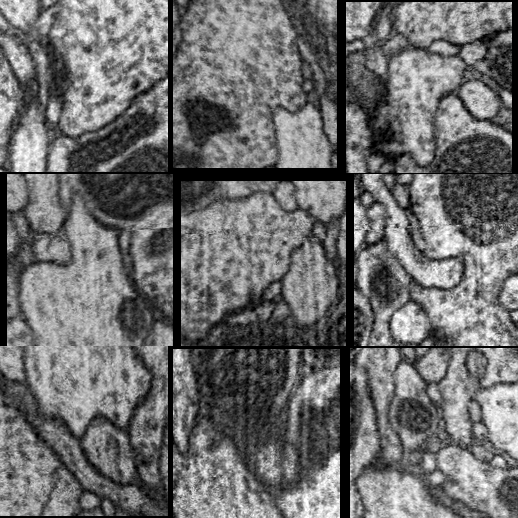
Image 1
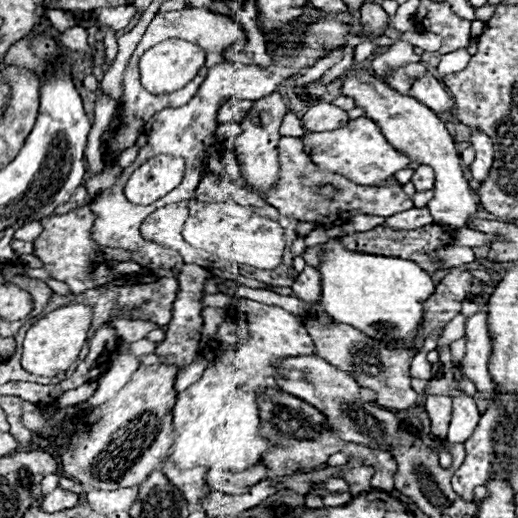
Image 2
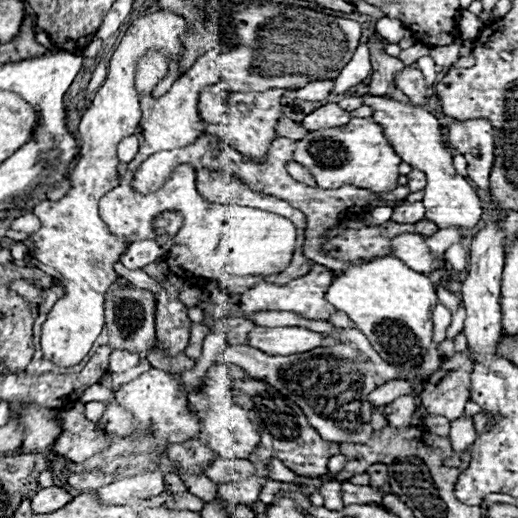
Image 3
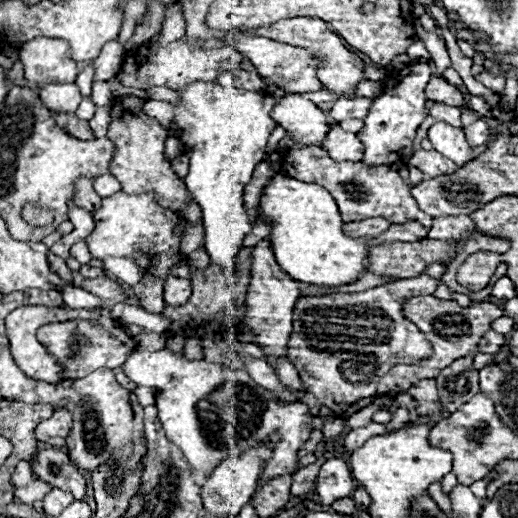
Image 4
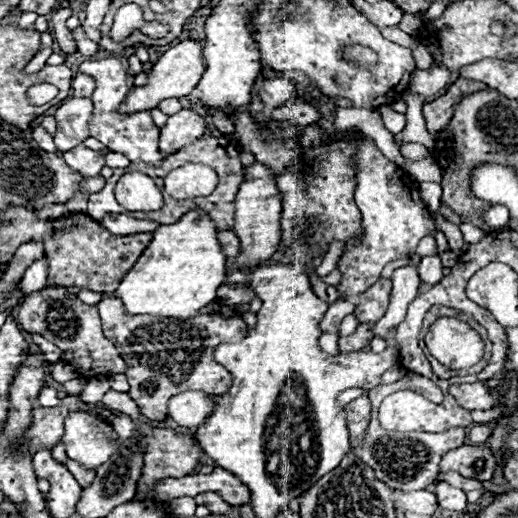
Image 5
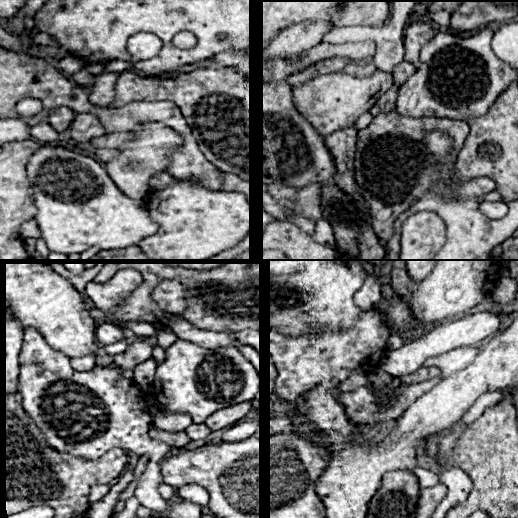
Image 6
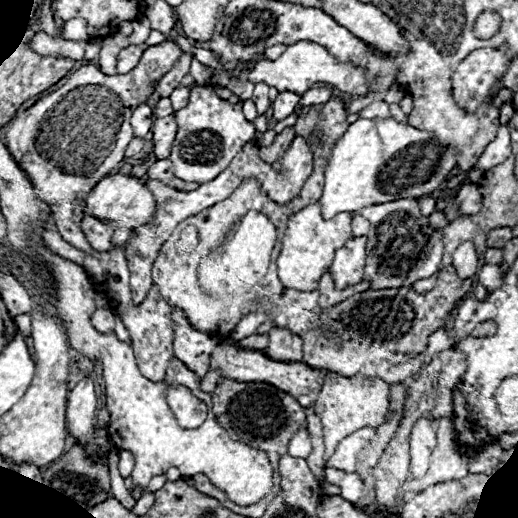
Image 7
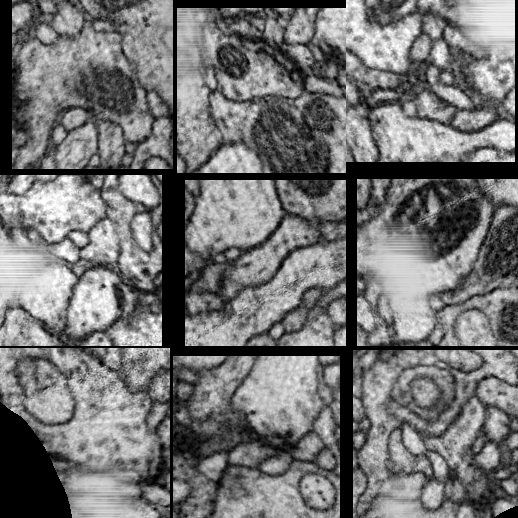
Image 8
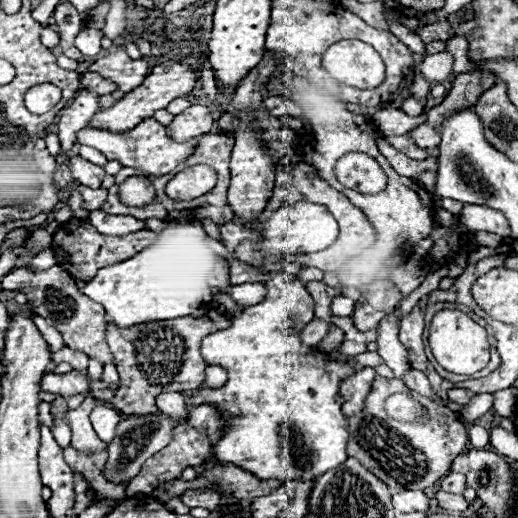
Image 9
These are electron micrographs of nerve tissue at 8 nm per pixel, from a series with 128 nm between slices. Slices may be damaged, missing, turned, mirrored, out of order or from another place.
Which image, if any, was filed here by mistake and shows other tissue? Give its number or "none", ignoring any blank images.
1

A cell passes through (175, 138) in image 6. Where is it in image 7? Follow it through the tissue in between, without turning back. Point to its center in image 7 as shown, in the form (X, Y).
(402, 248)

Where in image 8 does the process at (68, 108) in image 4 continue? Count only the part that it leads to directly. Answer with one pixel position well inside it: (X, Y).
(154, 492)

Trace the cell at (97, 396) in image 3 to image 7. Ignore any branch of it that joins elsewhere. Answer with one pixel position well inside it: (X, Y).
(345, 458)

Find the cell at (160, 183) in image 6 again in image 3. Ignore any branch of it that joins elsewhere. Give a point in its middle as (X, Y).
(278, 341)

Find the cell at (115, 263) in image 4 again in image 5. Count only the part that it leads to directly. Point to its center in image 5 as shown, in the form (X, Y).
(403, 283)

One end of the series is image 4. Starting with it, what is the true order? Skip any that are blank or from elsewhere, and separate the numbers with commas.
4, 8, 5, 9, 2, 3, 7, 6

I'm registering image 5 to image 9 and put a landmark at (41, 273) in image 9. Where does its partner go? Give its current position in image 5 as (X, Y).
(44, 276)

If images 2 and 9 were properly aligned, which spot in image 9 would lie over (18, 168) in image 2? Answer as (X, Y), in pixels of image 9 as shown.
(500, 160)

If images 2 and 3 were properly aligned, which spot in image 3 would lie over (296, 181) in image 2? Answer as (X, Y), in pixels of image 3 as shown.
(301, 180)

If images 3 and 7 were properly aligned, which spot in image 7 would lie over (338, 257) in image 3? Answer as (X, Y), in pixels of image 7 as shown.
(292, 189)

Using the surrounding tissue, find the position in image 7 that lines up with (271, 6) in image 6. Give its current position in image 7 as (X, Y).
(461, 416)

